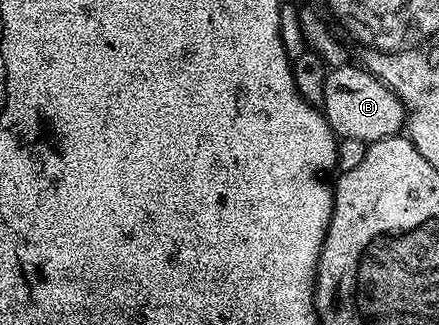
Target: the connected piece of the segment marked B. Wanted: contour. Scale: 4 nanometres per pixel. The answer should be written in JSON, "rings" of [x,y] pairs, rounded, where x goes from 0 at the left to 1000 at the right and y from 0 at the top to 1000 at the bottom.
{"rings":[[[802,191],[749,218],[733,342],[768,422],[815,425],[838,446],[854,431],[913,415],[925,382],[920,320],[902,286],[886,277],[859,234]]]}

